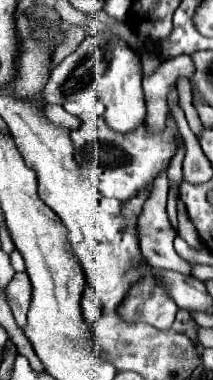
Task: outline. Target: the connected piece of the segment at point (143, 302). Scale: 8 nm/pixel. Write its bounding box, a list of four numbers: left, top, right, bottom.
[118,277,176,331]

